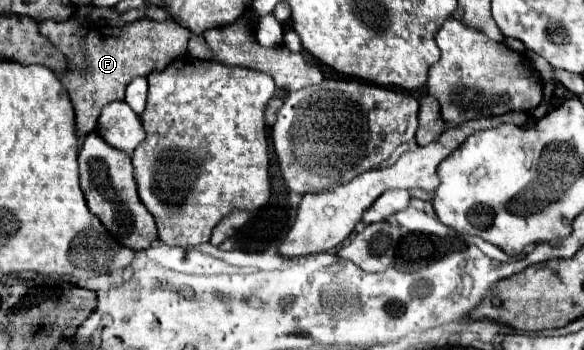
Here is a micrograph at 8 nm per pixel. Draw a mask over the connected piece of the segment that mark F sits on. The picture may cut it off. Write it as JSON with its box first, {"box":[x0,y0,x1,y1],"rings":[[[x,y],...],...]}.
{"box":[60,19,190,133],"rings":[[[140,19],[122,27],[90,27],[88,33],[84,35],[84,39],[80,39],[82,51],[84,51],[84,59],[86,65],[82,67],[72,67],[68,69],[64,75],[60,75],[62,87],[68,91],[68,97],[74,105],[76,111],[76,127],[80,133],[92,133],[96,129],[96,119],[102,111],[104,105],[108,105],[110,101],[124,101],[124,91],[130,83],[130,79],[136,77],[148,77],[152,71],[164,71],[170,63],[174,63],[178,57],[182,57],[186,53],[190,41],[190,31],[186,31],[182,25],[178,25],[174,19],[166,19],[162,23],[150,21],[150,19]]]}

